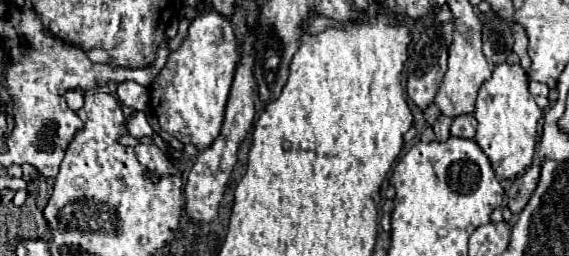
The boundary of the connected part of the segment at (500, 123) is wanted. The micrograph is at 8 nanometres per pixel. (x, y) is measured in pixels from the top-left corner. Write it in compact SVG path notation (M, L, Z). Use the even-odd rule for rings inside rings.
M519 64L495 66L491 80L487 80L479 90L473 116L479 122L475 142L487 154L497 178L501 180L515 178L519 172L531 166L535 154L537 126L543 112L537 108L535 98L529 94L527 76Z

